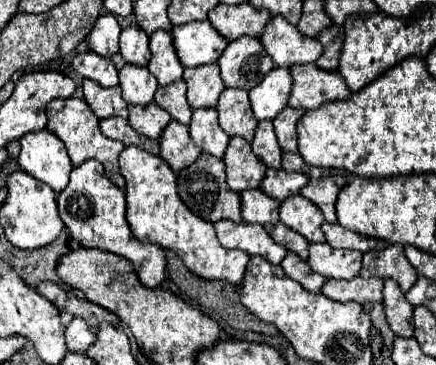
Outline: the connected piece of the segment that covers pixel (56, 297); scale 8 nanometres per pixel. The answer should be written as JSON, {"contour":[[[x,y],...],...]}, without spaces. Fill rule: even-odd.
{"contour":[[[43,281],[43,283],[39,283],[35,289],[37,289],[37,293],[41,293],[43,297],[47,297],[47,299],[49,299],[53,305],[57,305],[59,309],[65,307],[67,293],[65,293],[57,283],[53,283],[53,281]]]}

